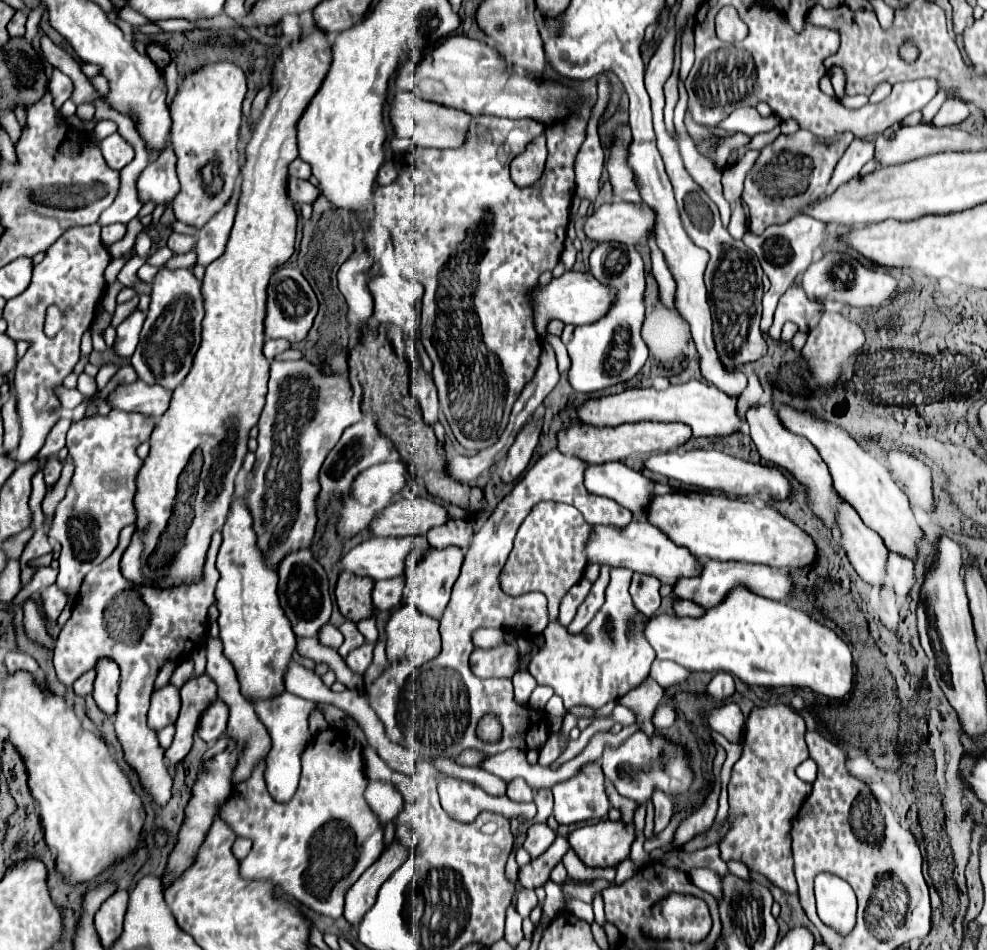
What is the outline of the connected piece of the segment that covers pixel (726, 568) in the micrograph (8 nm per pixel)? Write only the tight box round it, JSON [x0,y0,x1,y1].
[673,560,791,608]

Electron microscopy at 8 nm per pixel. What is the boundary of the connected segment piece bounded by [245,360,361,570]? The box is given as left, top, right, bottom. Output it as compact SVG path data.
M305 360L289 362L271 362L271 378L267 402L259 418L259 436L257 436L257 460L247 480L245 504L253 518L253 530L257 536L257 548L261 550L269 568L277 570L279 562L291 552L309 548L315 536L317 526L317 496L319 496L319 470L331 448L339 442L345 428L355 424L361 418L361 410L353 404L353 392L345 378L325 376L319 366L313 366Z

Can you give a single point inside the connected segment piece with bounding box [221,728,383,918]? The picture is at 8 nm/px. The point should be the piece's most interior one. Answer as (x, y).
(314, 848)

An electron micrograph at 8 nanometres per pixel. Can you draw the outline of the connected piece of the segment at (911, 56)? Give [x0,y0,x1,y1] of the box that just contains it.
[899,40,919,62]

